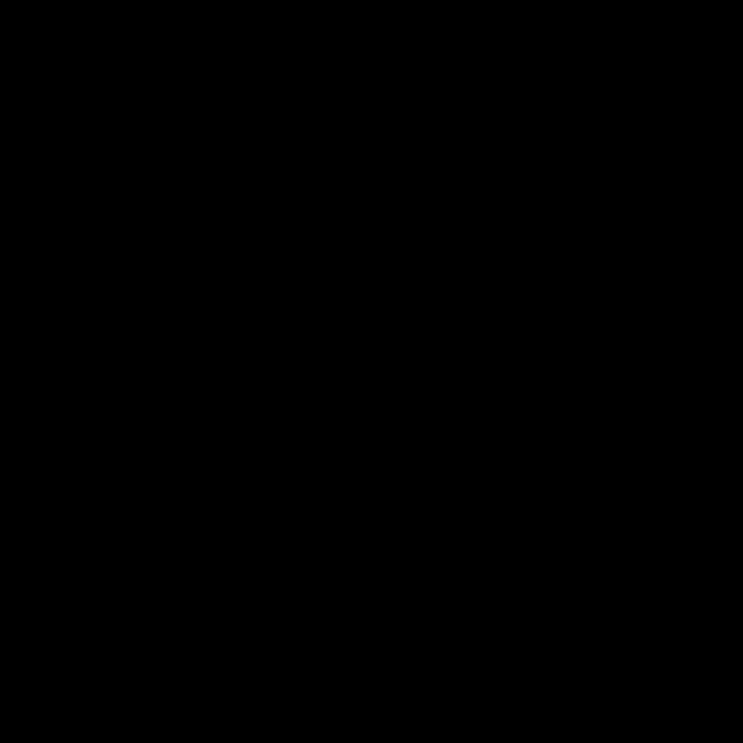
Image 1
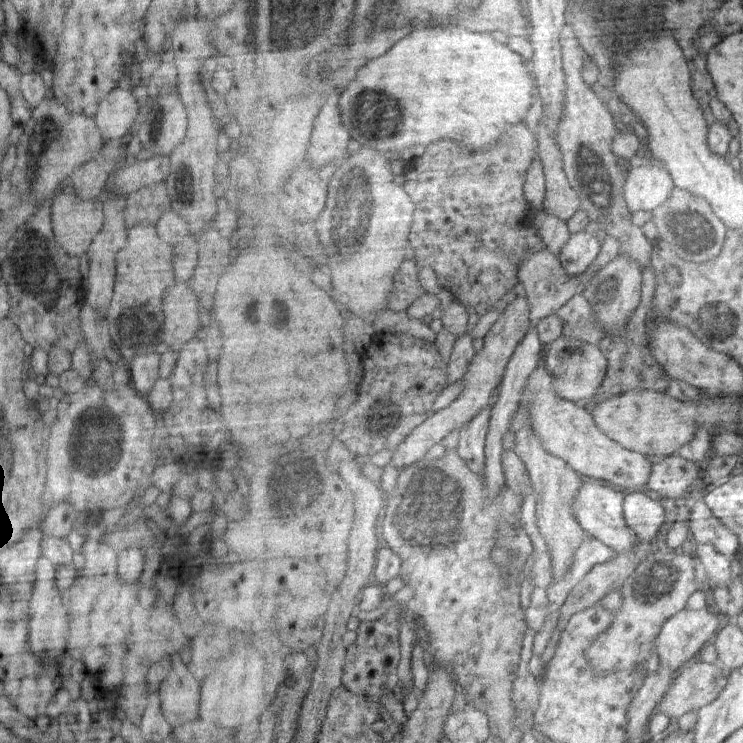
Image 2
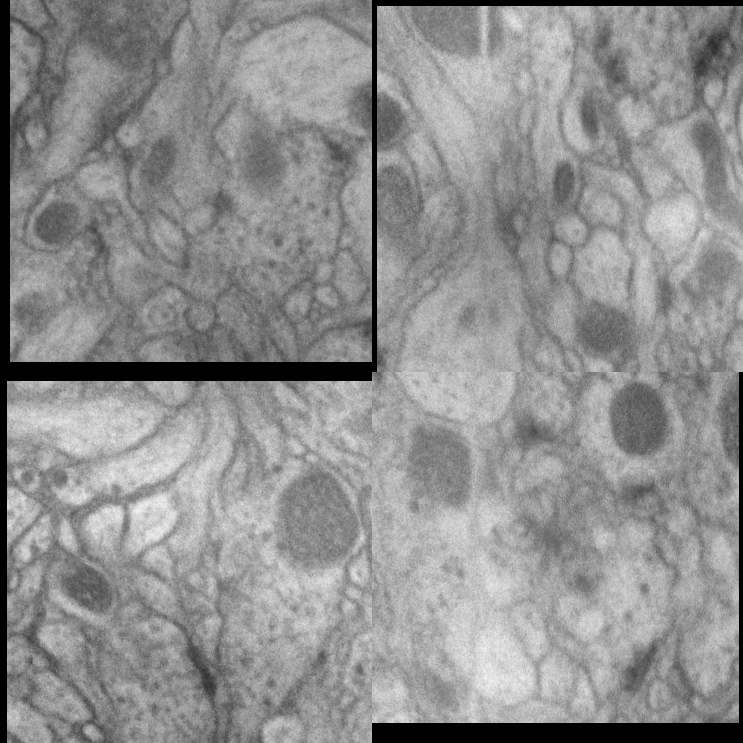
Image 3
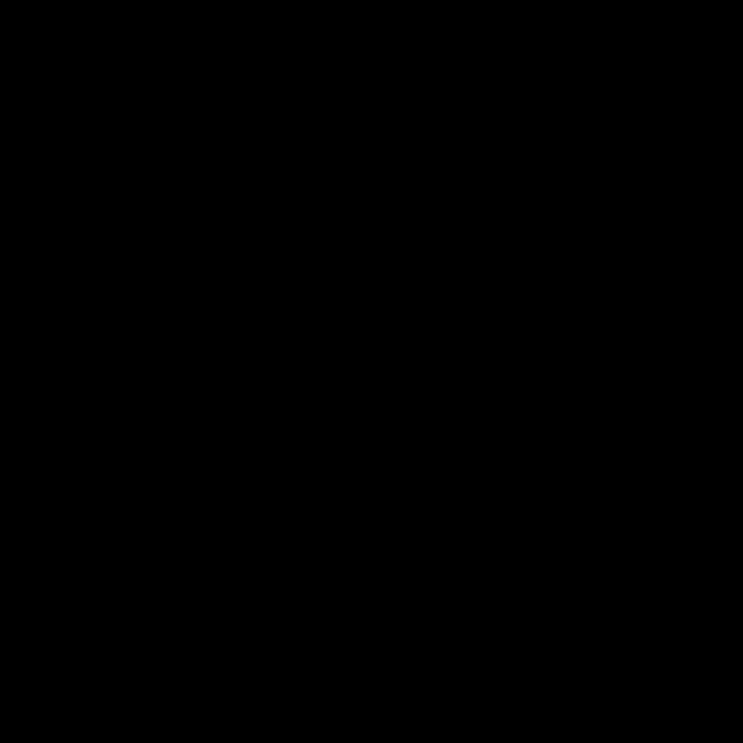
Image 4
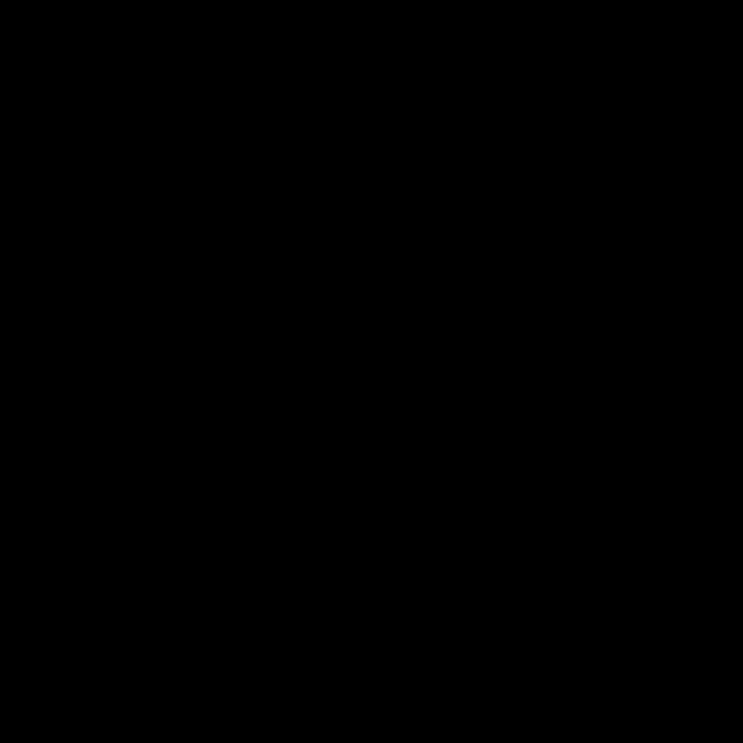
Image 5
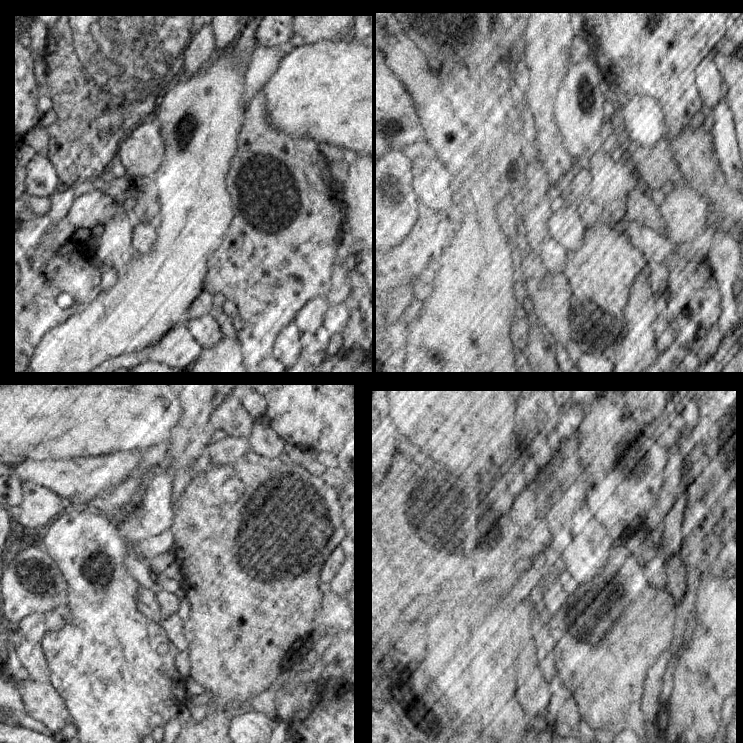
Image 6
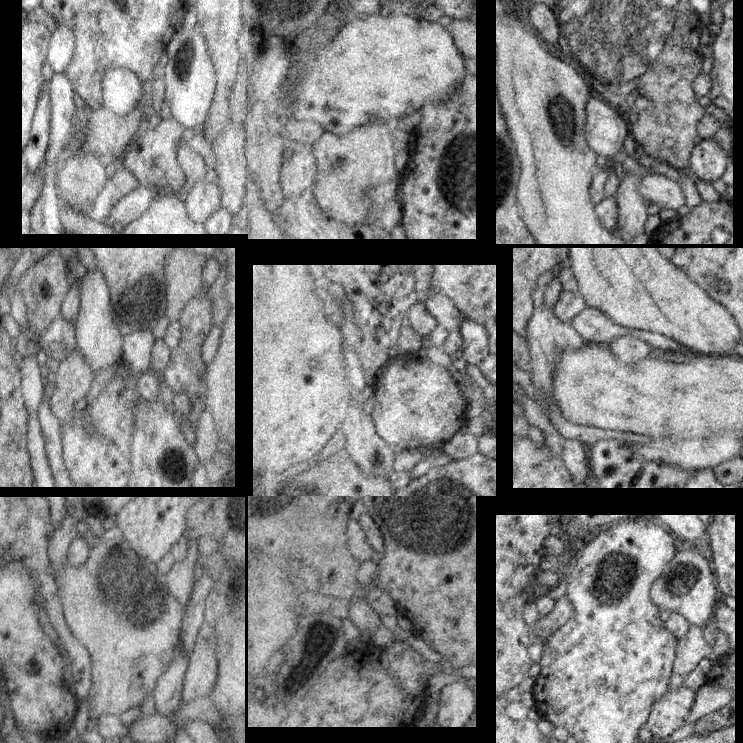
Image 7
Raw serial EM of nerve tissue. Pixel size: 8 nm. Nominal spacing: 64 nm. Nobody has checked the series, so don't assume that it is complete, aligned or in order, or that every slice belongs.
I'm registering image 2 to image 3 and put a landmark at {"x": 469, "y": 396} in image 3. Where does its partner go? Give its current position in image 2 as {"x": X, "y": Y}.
{"x": 268, "y": 417}

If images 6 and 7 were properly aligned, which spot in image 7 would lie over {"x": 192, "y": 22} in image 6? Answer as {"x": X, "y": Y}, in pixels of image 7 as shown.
{"x": 555, "y": 2}

